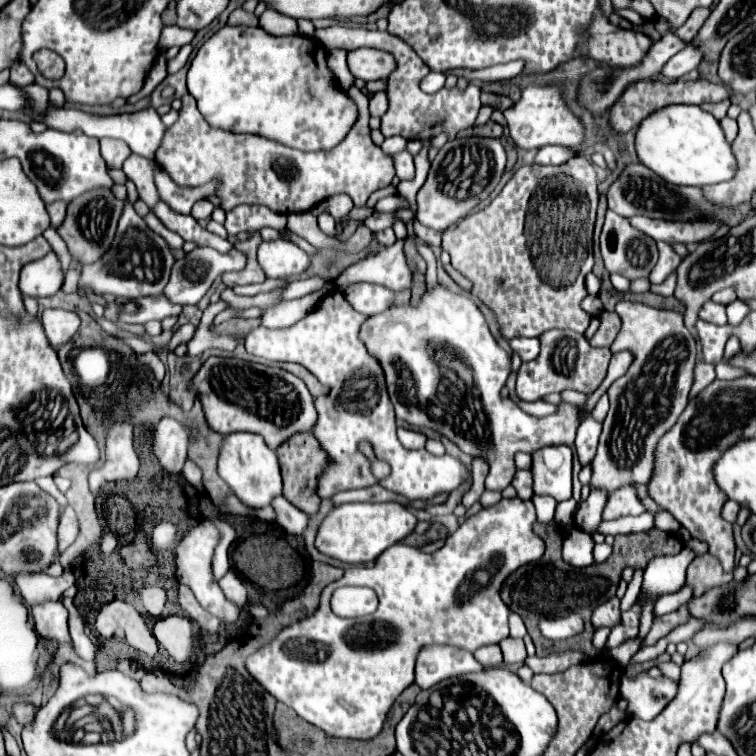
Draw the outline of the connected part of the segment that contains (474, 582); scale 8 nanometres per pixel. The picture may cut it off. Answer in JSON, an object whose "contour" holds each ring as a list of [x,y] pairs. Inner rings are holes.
{"contour":[[[518,496],[510,499],[503,498],[498,504],[490,508],[483,508],[477,514],[467,518],[458,530],[446,538],[444,546],[438,548],[436,552],[426,554],[426,552],[422,552],[420,548],[414,548],[414,546],[394,544],[388,550],[384,550],[384,554],[378,556],[378,560],[376,560],[374,566],[350,566],[340,580],[336,580],[336,582],[332,582],[332,584],[328,584],[324,588],[322,598],[320,598],[320,608],[318,608],[318,612],[314,616],[310,616],[306,620],[300,620],[300,622],[284,628],[268,646],[262,646],[258,652],[254,652],[252,656],[248,656],[248,660],[246,660],[248,672],[278,702],[284,702],[286,706],[290,706],[300,718],[304,718],[306,722],[318,726],[328,736],[334,736],[334,738],[354,738],[354,740],[370,740],[370,738],[378,736],[380,730],[382,730],[382,726],[384,726],[384,720],[386,720],[386,714],[388,714],[390,706],[414,682],[414,664],[416,664],[416,656],[418,656],[418,652],[422,648],[432,646],[432,644],[446,644],[446,646],[454,646],[454,648],[462,648],[462,650],[474,652],[480,646],[498,644],[500,640],[508,638],[508,616],[510,616],[510,608],[500,600],[500,586],[502,586],[502,580],[508,574],[512,574],[518,566],[542,558],[542,554],[544,554],[544,540],[534,532],[534,528],[532,528],[534,524],[536,524],[536,510],[534,510],[532,500],[522,500]],[[340,586],[368,586],[368,588],[372,588],[378,594],[378,600],[380,600],[378,612],[374,612],[370,616],[362,616],[362,618],[340,618],[340,616],[336,616],[332,612],[332,608],[330,608],[330,596]]]}

